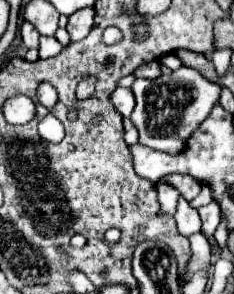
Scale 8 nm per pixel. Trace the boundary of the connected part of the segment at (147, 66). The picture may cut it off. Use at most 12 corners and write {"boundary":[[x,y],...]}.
{"boundary":[[158,61],[140,65],[132,75],[156,79],[162,75]]}

